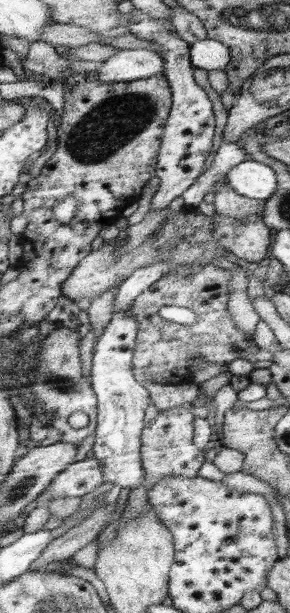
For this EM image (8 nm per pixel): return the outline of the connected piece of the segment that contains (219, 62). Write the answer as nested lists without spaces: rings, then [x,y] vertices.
[[[208,38],[202,41],[195,41],[189,46],[189,56],[194,68],[226,69],[231,60],[229,47],[215,39]]]

